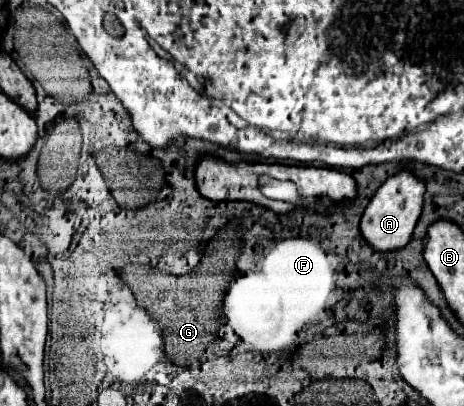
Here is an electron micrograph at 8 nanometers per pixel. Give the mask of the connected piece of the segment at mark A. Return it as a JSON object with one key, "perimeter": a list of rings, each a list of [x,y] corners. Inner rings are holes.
{"perimeter":[[[401,171],[397,175],[391,175],[373,195],[369,201],[363,219],[361,219],[361,233],[363,237],[377,249],[377,251],[391,251],[401,249],[409,243],[415,223],[419,221],[421,209],[423,209],[423,195],[425,195],[425,183],[415,177],[411,171]]]}

